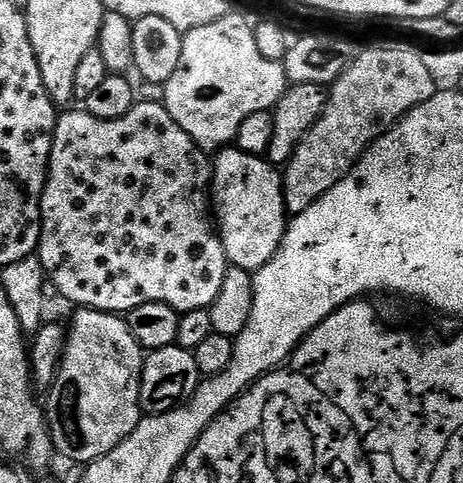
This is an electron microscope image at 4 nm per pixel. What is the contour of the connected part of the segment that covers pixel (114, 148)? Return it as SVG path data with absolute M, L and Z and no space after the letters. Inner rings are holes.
M135 103L124 118L105 120L96 118L84 110L61 113L54 128L54 141L50 155L50 168L46 171L46 188L42 192L42 237L38 243L37 257L46 271L46 279L66 300L78 308L95 308L97 312L125 314L144 306L148 302L164 302L178 313L209 308L220 292L228 267L222 239L218 237L215 221L212 219L212 160L191 136L184 134L180 126L168 114L165 103Z

